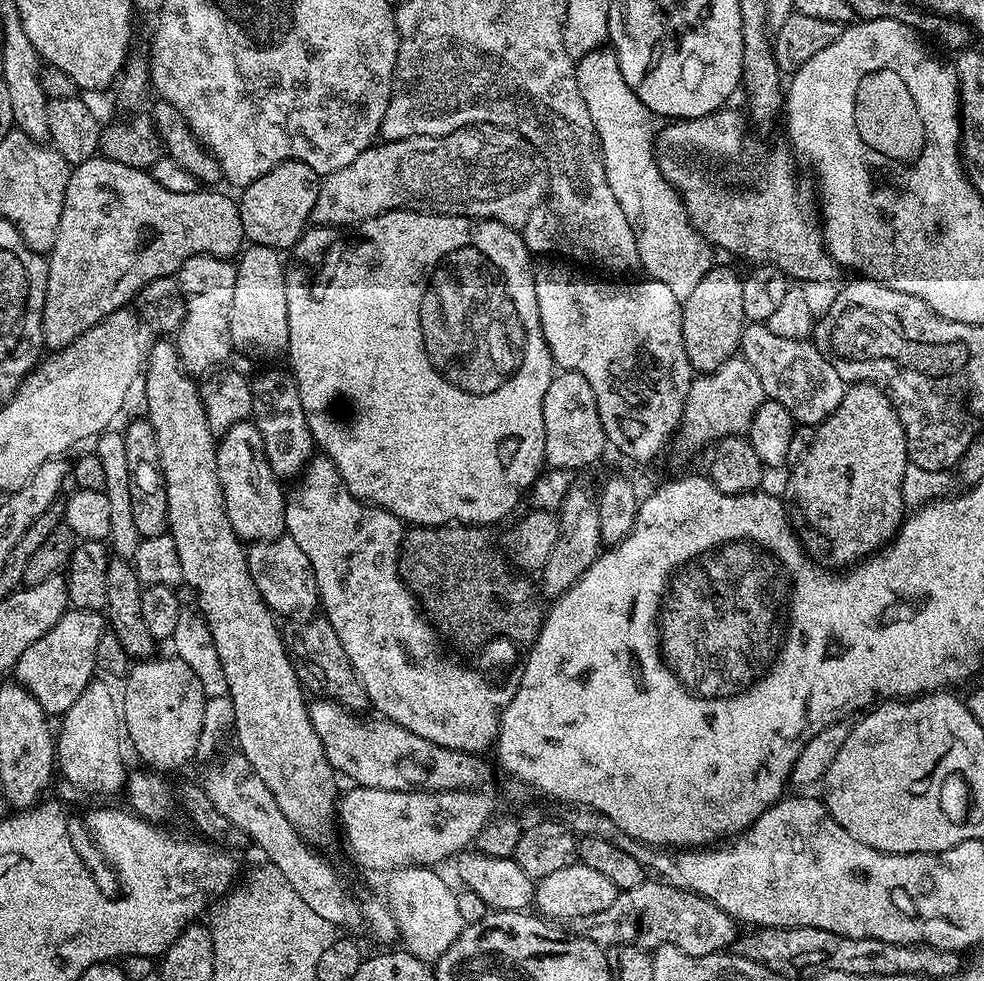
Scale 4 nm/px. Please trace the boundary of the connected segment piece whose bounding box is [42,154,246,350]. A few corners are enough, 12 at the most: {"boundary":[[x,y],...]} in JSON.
{"boundary":[[99,154],[68,173],[43,347],[191,256],[245,247],[224,192]]}

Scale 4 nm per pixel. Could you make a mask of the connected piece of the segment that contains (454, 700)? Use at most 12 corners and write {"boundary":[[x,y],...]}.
{"boundary":[[313,455],[284,531],[383,719],[487,753],[514,698],[440,649],[405,525]]}

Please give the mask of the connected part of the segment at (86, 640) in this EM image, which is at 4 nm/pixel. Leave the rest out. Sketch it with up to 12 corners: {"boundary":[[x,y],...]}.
{"boundary":[[69,607],[15,683],[63,717],[97,671],[101,613]]}

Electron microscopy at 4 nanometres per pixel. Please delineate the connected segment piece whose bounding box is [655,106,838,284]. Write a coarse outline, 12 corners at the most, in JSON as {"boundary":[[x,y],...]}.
{"boundary":[[725,106],[659,129],[656,165],[709,244],[835,281],[783,143]]}

